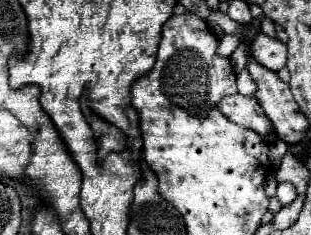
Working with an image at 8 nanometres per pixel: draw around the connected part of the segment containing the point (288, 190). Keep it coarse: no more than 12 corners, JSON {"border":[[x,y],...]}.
{"border":[[289,182],[277,186],[279,202],[291,204],[295,200],[295,188]]}

